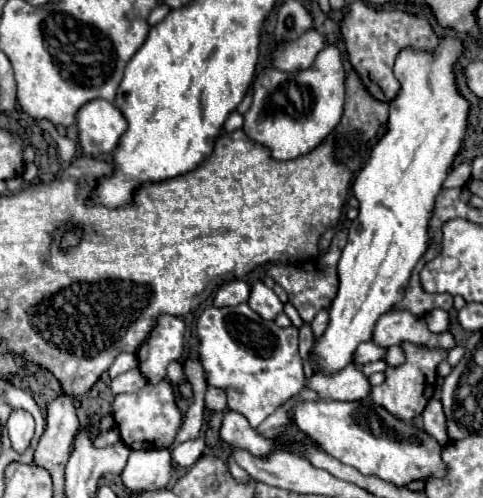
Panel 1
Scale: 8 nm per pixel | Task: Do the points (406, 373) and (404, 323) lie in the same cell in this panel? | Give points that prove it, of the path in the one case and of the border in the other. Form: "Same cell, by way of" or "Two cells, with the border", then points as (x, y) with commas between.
Two cells, with the border (400, 345), (402, 343), (413, 343), (427, 348), (439, 347), (448, 351)

